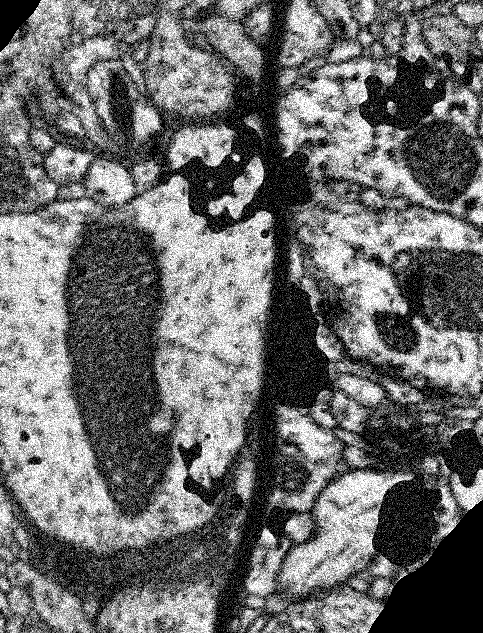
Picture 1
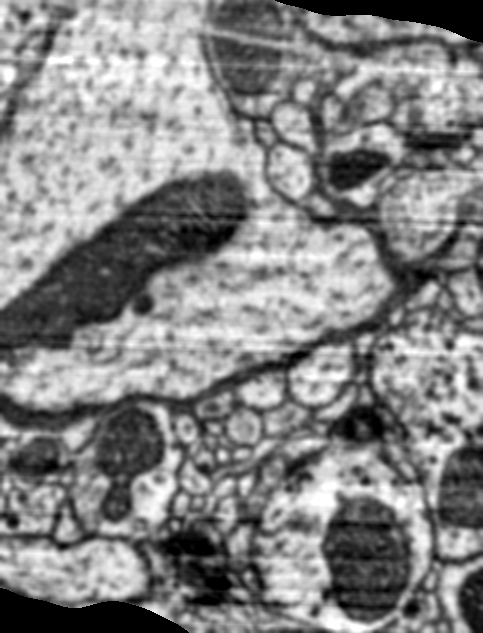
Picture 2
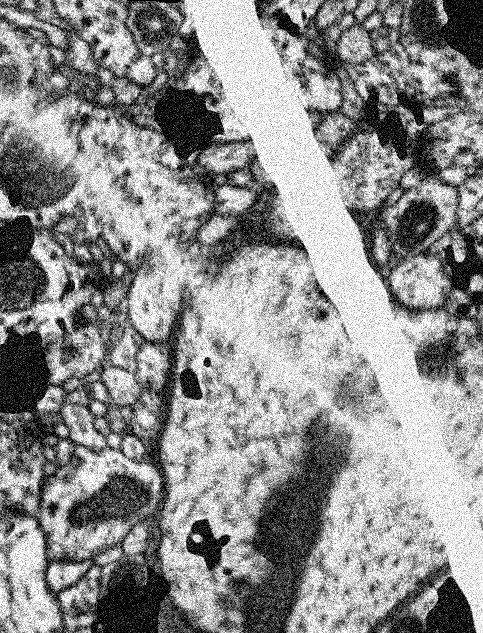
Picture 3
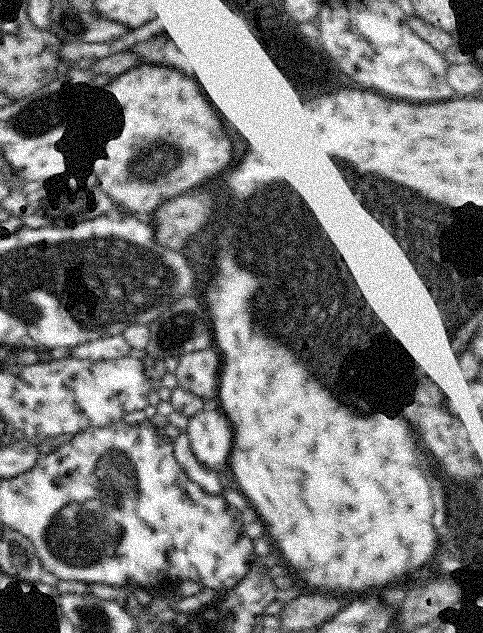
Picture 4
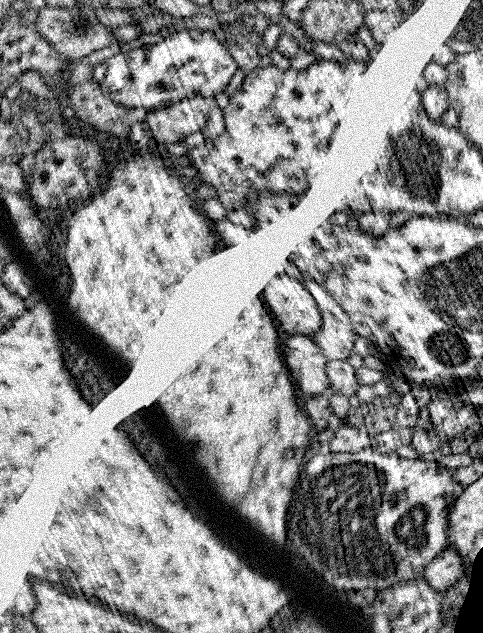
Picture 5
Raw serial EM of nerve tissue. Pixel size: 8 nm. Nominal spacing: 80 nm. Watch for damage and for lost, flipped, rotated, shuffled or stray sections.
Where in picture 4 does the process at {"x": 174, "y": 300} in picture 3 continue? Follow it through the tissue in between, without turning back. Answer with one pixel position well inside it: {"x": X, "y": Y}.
{"x": 209, "y": 435}

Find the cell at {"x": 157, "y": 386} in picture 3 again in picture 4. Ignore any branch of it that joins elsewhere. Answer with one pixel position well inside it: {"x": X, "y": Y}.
{"x": 198, "y": 372}

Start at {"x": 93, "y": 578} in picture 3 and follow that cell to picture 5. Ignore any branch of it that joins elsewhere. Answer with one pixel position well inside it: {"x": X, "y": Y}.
{"x": 407, "y": 615}

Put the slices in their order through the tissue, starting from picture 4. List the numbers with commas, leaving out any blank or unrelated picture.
4, 5, 1, 2, 3

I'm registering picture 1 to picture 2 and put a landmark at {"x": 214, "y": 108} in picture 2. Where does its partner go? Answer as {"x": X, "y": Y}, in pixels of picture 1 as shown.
{"x": 26, "y": 230}

